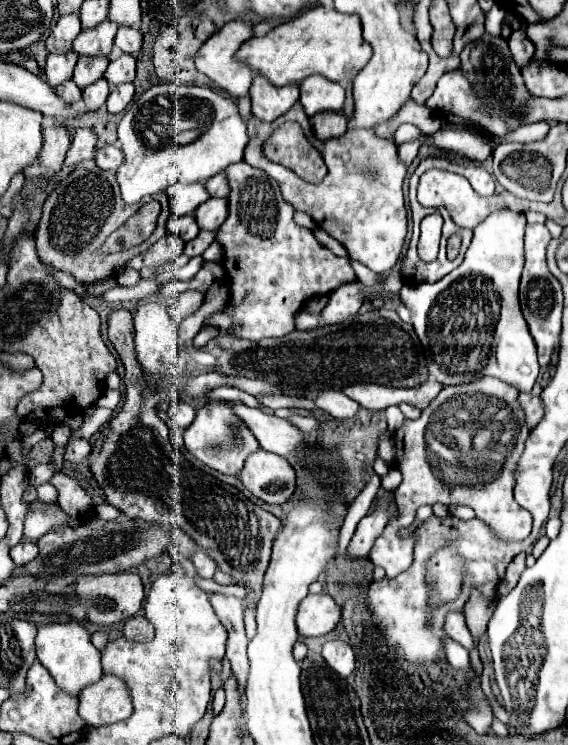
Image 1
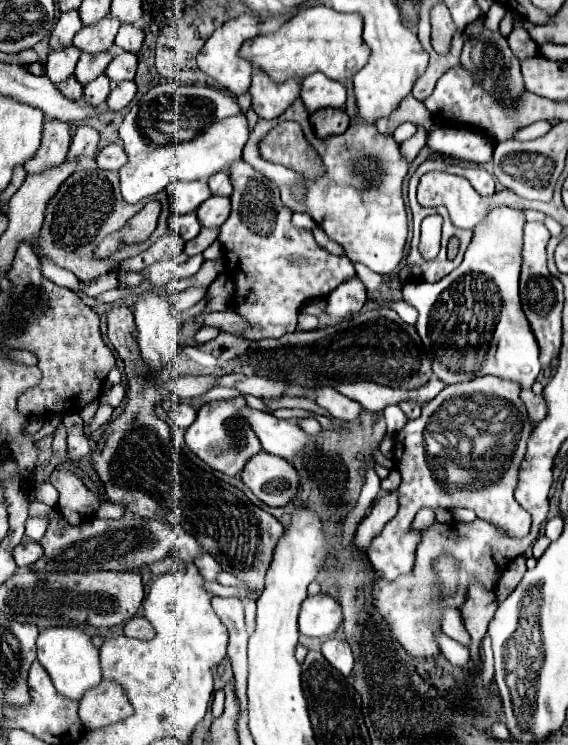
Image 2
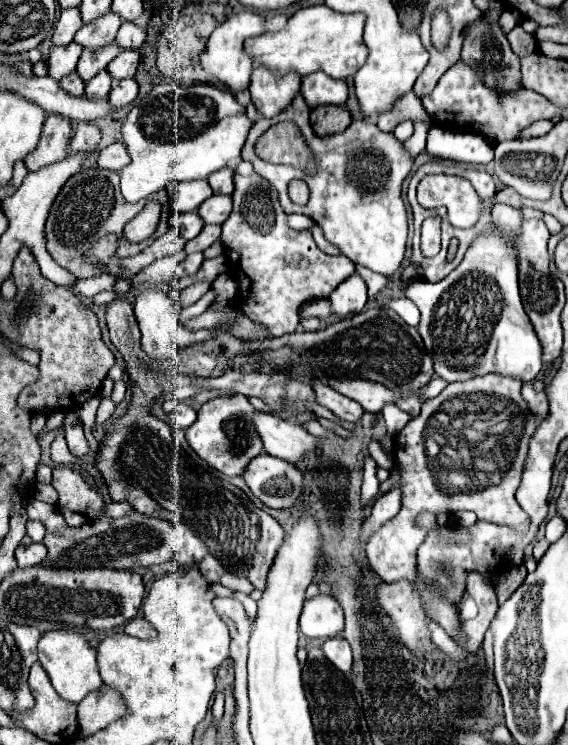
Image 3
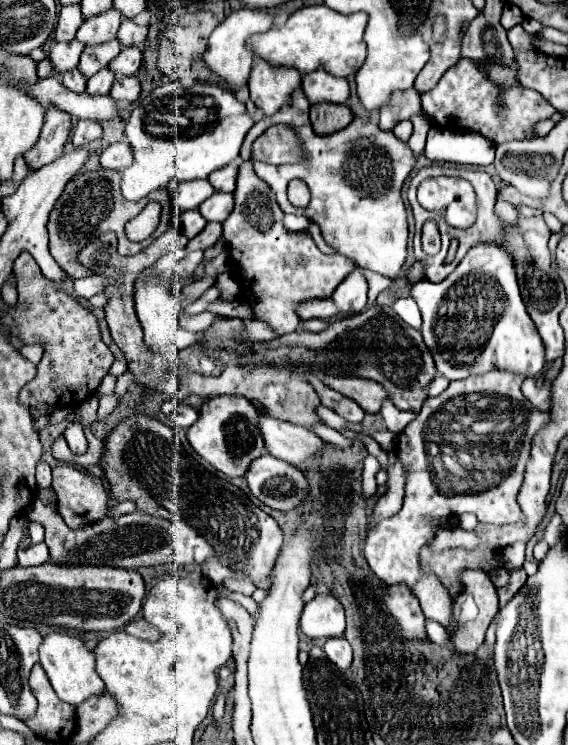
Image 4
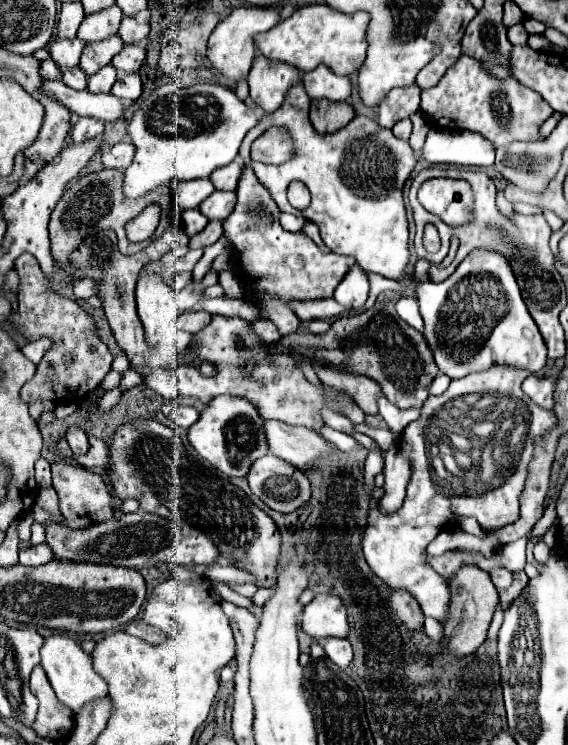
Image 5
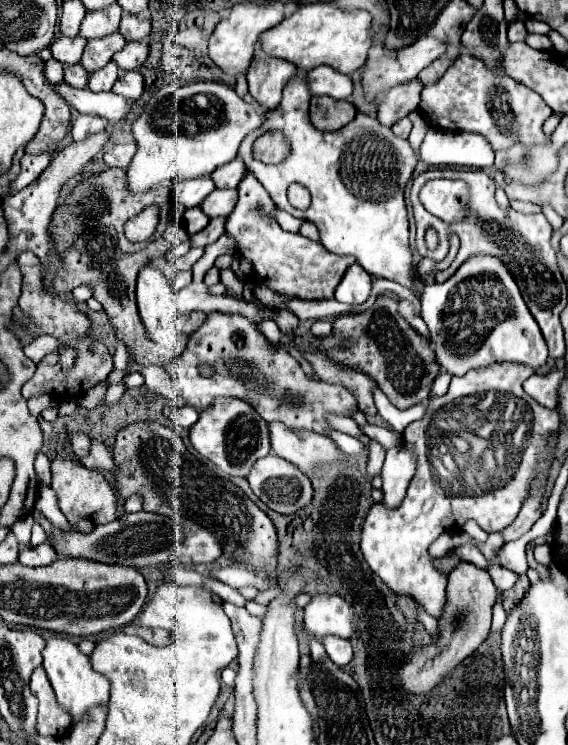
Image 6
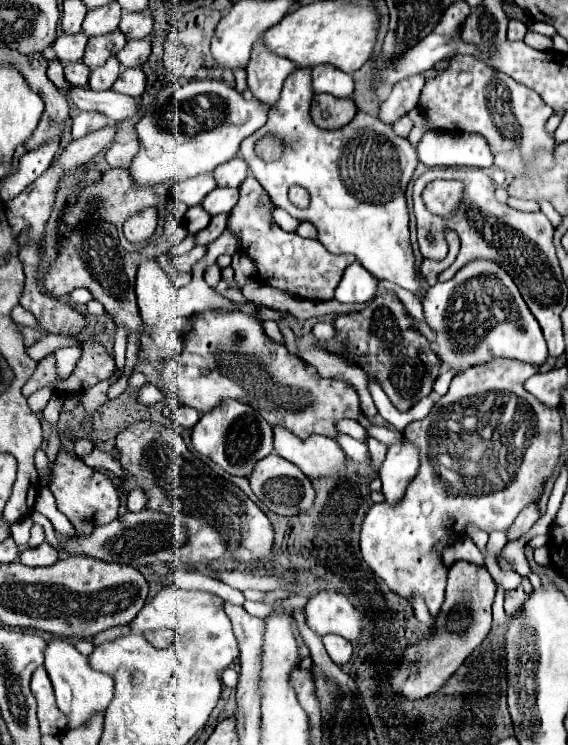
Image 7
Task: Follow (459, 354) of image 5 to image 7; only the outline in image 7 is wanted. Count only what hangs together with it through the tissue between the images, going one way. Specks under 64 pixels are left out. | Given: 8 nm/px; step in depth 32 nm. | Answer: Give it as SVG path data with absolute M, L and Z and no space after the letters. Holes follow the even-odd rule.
M472 260L472 264L460 268L460 272L456 272L452 280L430 286L424 292L422 306L424 306L424 318L436 334L438 358L442 364L448 364L448 368L452 368L456 374L476 364L486 364L492 358L510 358L536 366L542 366L548 358L546 340L542 336L540 326L536 324L536 318L528 310L526 302L518 292L518 286L510 280L508 272L504 272L504 268L500 268L500 264L496 264L494 260Z

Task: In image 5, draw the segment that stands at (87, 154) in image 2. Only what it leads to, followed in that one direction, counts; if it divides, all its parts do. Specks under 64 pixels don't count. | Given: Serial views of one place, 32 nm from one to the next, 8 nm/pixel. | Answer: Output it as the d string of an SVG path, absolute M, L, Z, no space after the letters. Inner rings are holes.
M78 118L78 122L72 126L72 142L80 144L90 138L96 138L104 132L104 122L96 118Z

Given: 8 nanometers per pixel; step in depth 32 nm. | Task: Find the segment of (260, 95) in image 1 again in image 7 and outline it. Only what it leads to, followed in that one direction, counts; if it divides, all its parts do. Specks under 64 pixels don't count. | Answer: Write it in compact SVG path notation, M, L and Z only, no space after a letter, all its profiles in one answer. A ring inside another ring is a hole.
M262 38L254 44L248 72L248 88L256 100L274 106L280 100L284 80L296 70L296 64L266 50Z

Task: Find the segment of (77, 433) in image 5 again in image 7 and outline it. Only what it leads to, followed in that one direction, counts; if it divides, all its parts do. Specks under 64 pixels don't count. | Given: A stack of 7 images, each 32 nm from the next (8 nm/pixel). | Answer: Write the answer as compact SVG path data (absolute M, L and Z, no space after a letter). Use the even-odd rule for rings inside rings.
M76 438L74 440L74 452L76 452L76 456L78 458L84 458L84 456L88 456L90 452L92 452L92 440L88 440L88 438Z

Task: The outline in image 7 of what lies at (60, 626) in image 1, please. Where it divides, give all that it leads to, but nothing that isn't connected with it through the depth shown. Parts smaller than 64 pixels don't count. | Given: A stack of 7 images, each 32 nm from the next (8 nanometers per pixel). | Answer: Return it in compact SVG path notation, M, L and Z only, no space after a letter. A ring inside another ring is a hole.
M52 638L44 650L44 668L56 692L58 708L68 716L68 728L78 728L92 718L94 712L104 712L114 696L114 680L108 674L96 672L88 664L88 656L82 656L72 642Z

